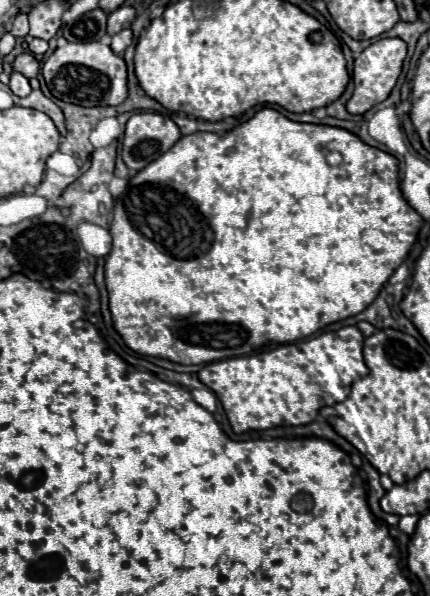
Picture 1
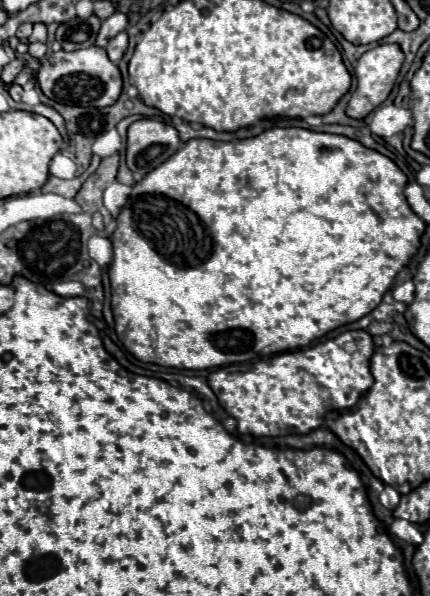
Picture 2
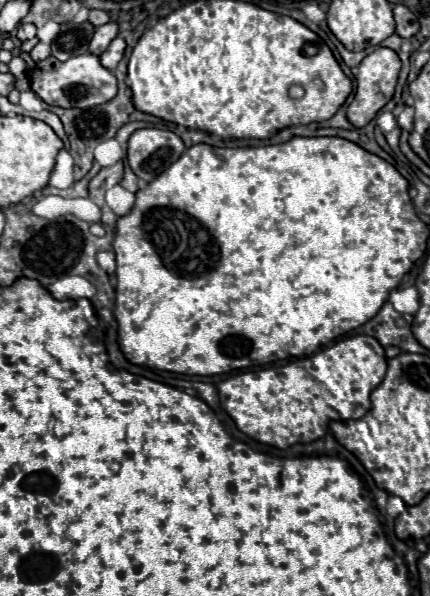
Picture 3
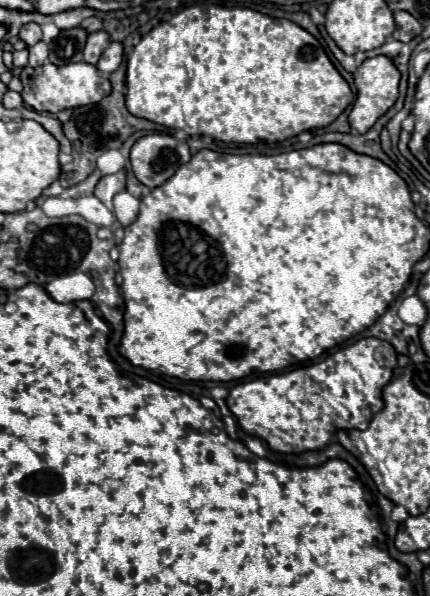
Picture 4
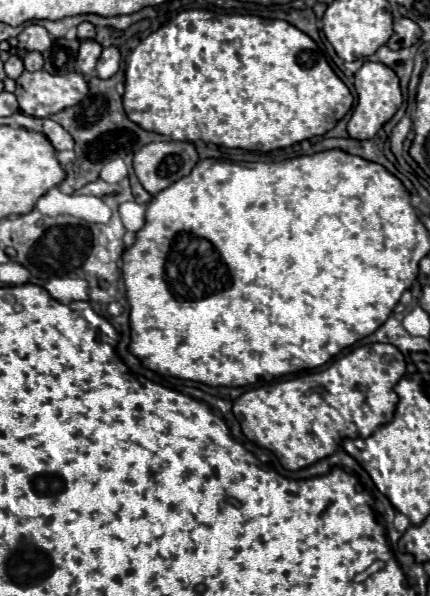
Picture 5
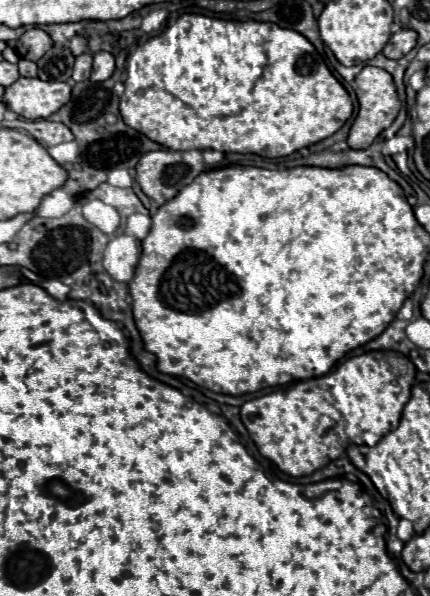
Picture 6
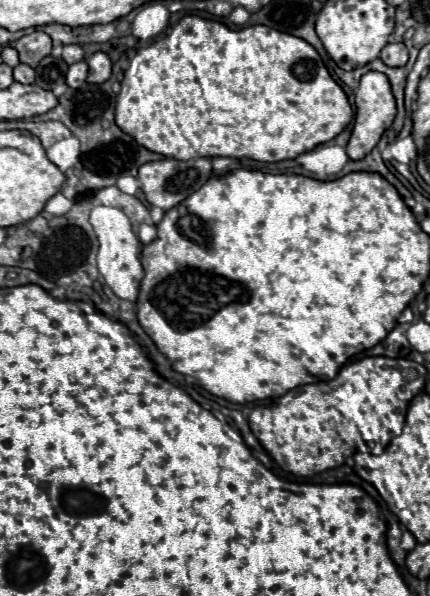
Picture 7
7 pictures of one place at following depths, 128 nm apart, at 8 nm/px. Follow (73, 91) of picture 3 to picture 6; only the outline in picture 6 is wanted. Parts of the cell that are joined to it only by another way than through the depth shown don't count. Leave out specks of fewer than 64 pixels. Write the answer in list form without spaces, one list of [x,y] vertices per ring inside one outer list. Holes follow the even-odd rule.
[[[20,76],[6,88],[2,98],[8,108],[28,120],[48,118],[72,100],[72,86],[66,82],[46,82]]]

